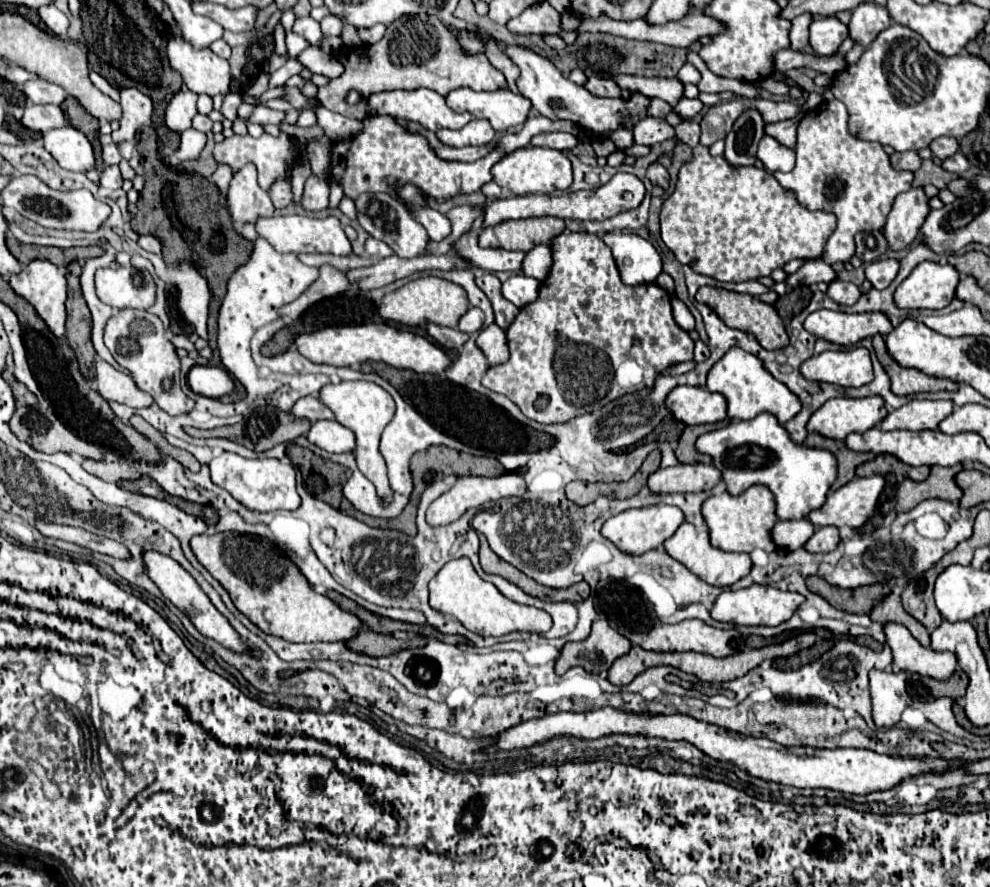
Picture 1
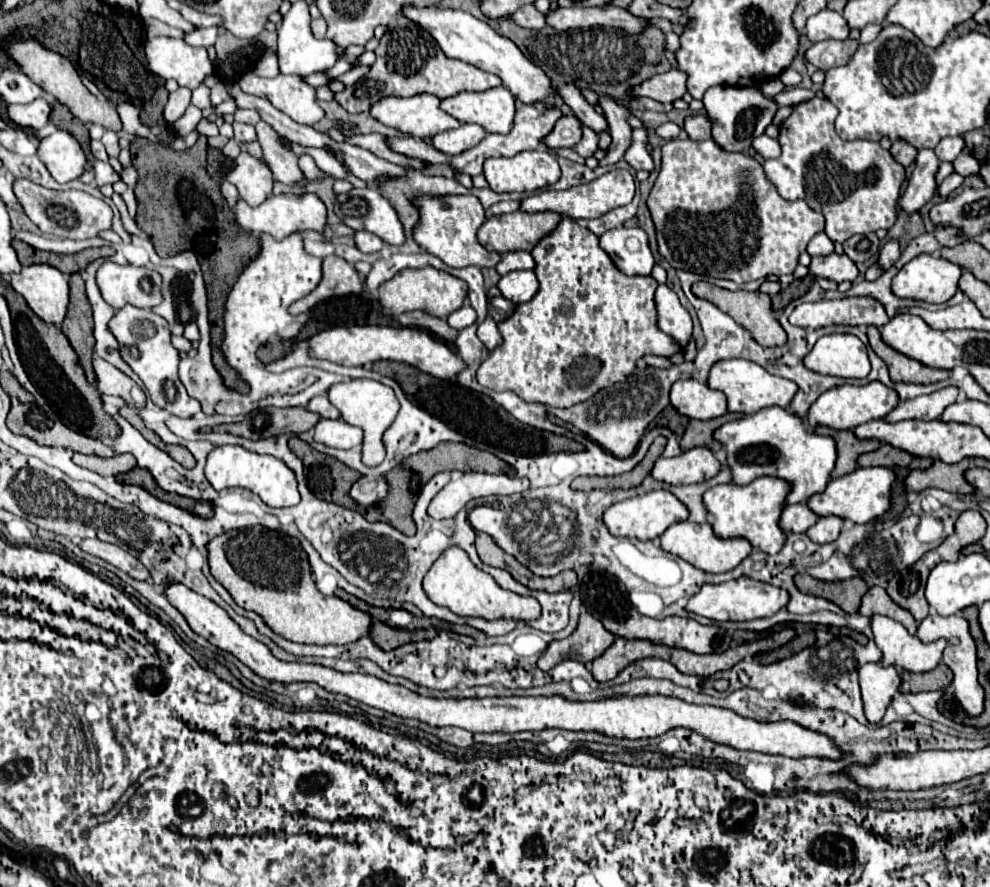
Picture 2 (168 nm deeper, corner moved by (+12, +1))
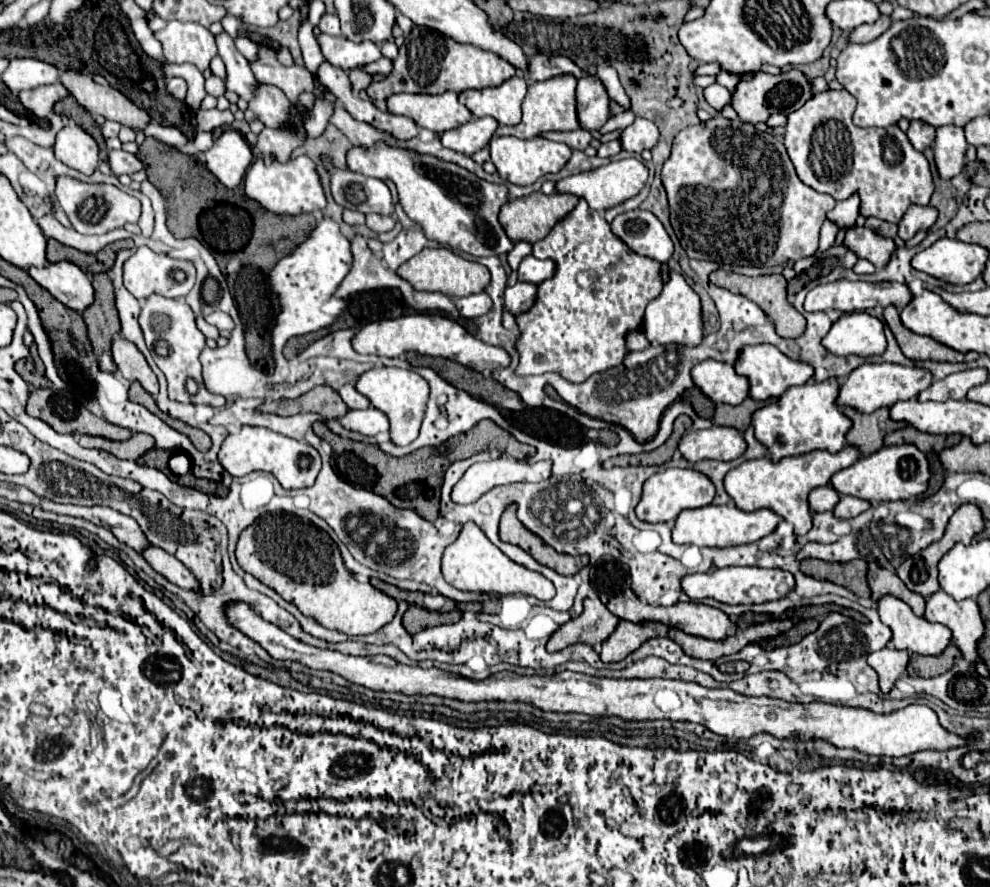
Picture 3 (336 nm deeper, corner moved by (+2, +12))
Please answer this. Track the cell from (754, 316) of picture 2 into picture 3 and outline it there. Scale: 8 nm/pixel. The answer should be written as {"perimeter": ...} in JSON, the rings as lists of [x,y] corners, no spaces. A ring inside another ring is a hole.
{"perimeter":[[[720,268],[720,270],[714,270],[710,274],[710,282],[716,284],[716,286],[720,286],[720,288],[726,288],[730,292],[738,292],[738,294],[754,300],[770,316],[770,320],[776,326],[776,332],[782,338],[798,338],[798,336],[804,334],[804,330],[806,330],[806,318],[792,304],[788,304],[788,300],[786,300],[786,278],[782,274],[768,274],[768,276],[750,278],[750,276],[726,272],[726,270]]]}

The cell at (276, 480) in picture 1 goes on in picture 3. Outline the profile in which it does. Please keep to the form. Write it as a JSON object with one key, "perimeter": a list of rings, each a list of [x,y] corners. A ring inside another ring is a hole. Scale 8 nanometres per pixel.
{"perimeter":[[[242,426],[238,432],[230,434],[218,452],[218,460],[232,476],[246,476],[254,470],[272,472],[286,490],[312,486],[322,468],[318,450],[308,442],[294,440],[260,426]]]}

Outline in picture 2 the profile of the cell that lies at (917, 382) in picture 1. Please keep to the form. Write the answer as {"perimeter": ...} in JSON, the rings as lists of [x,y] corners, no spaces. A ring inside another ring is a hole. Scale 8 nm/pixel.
{"perimeter":[[[868,327],[868,341],[870,341],[870,347],[874,349],[874,353],[886,363],[886,367],[890,371],[890,379],[894,383],[904,381],[904,383],[928,385],[928,383],[938,383],[938,381],[944,381],[944,379],[950,377],[950,371],[924,367],[920,361],[908,359],[906,355],[900,355],[898,351],[892,351],[886,343],[882,343],[876,327]]]}

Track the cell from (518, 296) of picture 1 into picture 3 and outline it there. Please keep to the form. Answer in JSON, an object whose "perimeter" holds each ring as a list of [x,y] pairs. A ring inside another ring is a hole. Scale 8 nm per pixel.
{"perimeter":[[[526,256],[520,262],[518,268],[518,280],[520,282],[532,282],[532,284],[540,284],[548,278],[552,278],[556,272],[556,262],[554,260],[538,260],[534,256]]]}

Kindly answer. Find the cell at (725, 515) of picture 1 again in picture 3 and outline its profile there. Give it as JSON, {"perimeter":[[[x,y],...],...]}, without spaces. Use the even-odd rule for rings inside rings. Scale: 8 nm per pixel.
{"perimeter":[[[850,444],[844,446],[836,454],[828,450],[812,450],[812,452],[798,454],[798,456],[786,456],[778,460],[776,464],[770,460],[770,456],[764,456],[756,460],[746,460],[738,468],[730,470],[724,478],[724,486],[740,510],[754,512],[760,508],[770,508],[794,526],[796,536],[802,536],[812,528],[812,512],[808,506],[810,490],[822,484],[828,484],[830,478],[838,470],[852,466],[860,458],[862,458],[862,452]]]}

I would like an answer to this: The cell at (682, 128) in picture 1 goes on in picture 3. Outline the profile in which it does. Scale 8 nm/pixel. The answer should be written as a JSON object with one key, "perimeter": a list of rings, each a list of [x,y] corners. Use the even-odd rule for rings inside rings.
{"perimeter":[[[636,118],[634,124],[624,128],[620,134],[622,148],[626,152],[634,152],[634,154],[654,148],[656,142],[658,142],[658,128],[654,124],[650,124],[650,120],[642,120],[642,118]]]}

